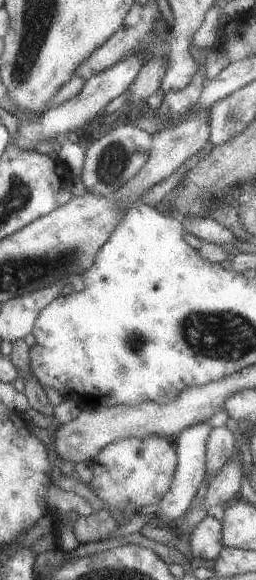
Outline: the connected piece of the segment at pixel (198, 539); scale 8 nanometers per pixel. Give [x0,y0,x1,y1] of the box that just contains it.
[188,516,224,560]

